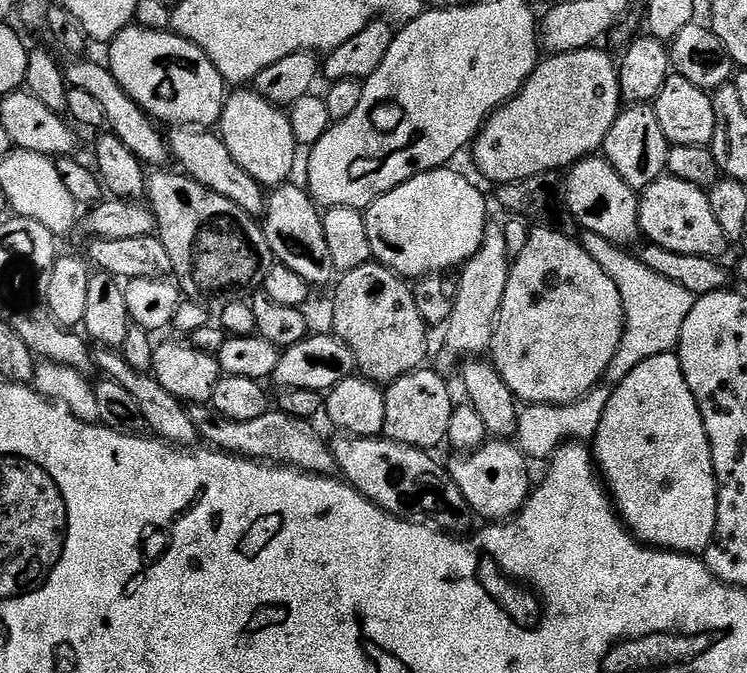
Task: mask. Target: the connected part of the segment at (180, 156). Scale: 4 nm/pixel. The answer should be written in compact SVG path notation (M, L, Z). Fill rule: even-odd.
M176 126L167 133L166 143L171 159L177 160L179 167L183 169L192 179L198 181L202 186L222 194L222 198L230 198L234 206L238 206L253 218L263 217L266 207L266 189L230 155L226 150L223 140L212 130L193 130L188 126ZM172 132L172 133L171 133Z

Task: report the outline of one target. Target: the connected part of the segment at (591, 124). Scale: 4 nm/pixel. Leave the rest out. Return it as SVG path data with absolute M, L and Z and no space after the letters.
M593 46L583 48L582 50L570 50L569 52L557 52L549 55L547 58L541 59L536 65L534 74L530 74L530 78L522 86L520 93L513 98L507 100L497 112L484 124L484 129L476 135L474 143L471 145L472 160L476 163L476 168L488 180L493 180L493 185L499 186L510 183L522 183L524 179L534 178L535 175L543 172L560 172L567 170L572 165L578 163L579 160L585 160L587 156L599 153L606 142L606 134L610 134L610 126L614 126L616 119L620 117L622 111L622 101L620 99L620 70L617 61L612 60L612 56L608 52L603 52L603 47Z

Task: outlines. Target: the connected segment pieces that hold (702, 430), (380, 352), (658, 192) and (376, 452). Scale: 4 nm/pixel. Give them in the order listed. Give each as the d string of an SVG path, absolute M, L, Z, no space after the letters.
M676 352L658 354L654 358L646 358L646 362L638 362L622 382L612 388L612 397L606 405L602 416L601 425L598 426L595 439L591 441L590 447L594 453L596 467L602 477L609 496L612 497L613 505L620 513L629 532L642 544L650 548L658 548L665 552L683 552L685 556L699 557L707 553L708 547L716 533L716 515L718 514L718 498L716 497L716 475L714 474L714 458L710 438L706 434L706 426L702 414L698 410L698 402L686 382L686 374L682 374L682 362Z
M369 262L343 273L339 280L332 300L331 331L351 348L359 375L373 384L387 386L427 361L430 328L418 314L413 285L405 277L385 264Z
M663 175L657 178L649 188L639 193L640 197L640 231L643 239L649 244L657 244L666 250L674 250L678 254L698 254L713 258L723 257L723 252L730 248L726 234L722 234L722 226L718 226L718 218L714 218L714 210L710 210L710 198L705 189L690 186L690 182L682 182L682 178Z
M340 434L337 437L331 445L339 475L367 500L392 516L402 516L416 524L428 524L439 532L468 534L473 531L472 509L468 507L466 498L462 498L462 490L458 490L445 465L439 464L431 451L380 436Z

